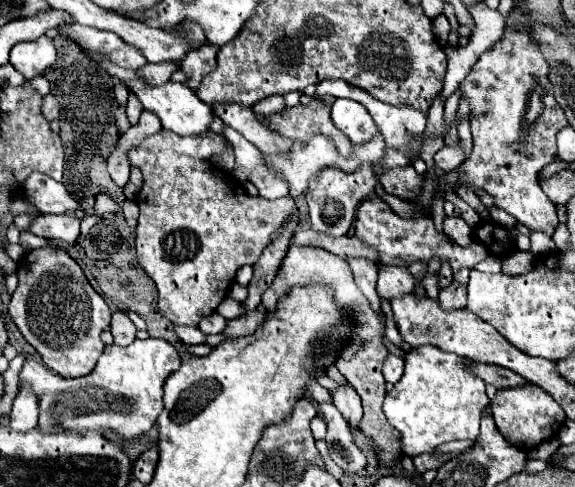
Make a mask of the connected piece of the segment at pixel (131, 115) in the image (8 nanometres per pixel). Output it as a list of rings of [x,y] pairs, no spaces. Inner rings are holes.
[[[130,94],[130,98],[128,98],[128,106],[126,106],[126,114],[128,114],[128,120],[130,120],[132,126],[138,124],[138,116],[140,116],[142,110],[144,110],[144,108],[142,108],[140,100],[138,100],[134,94]]]

